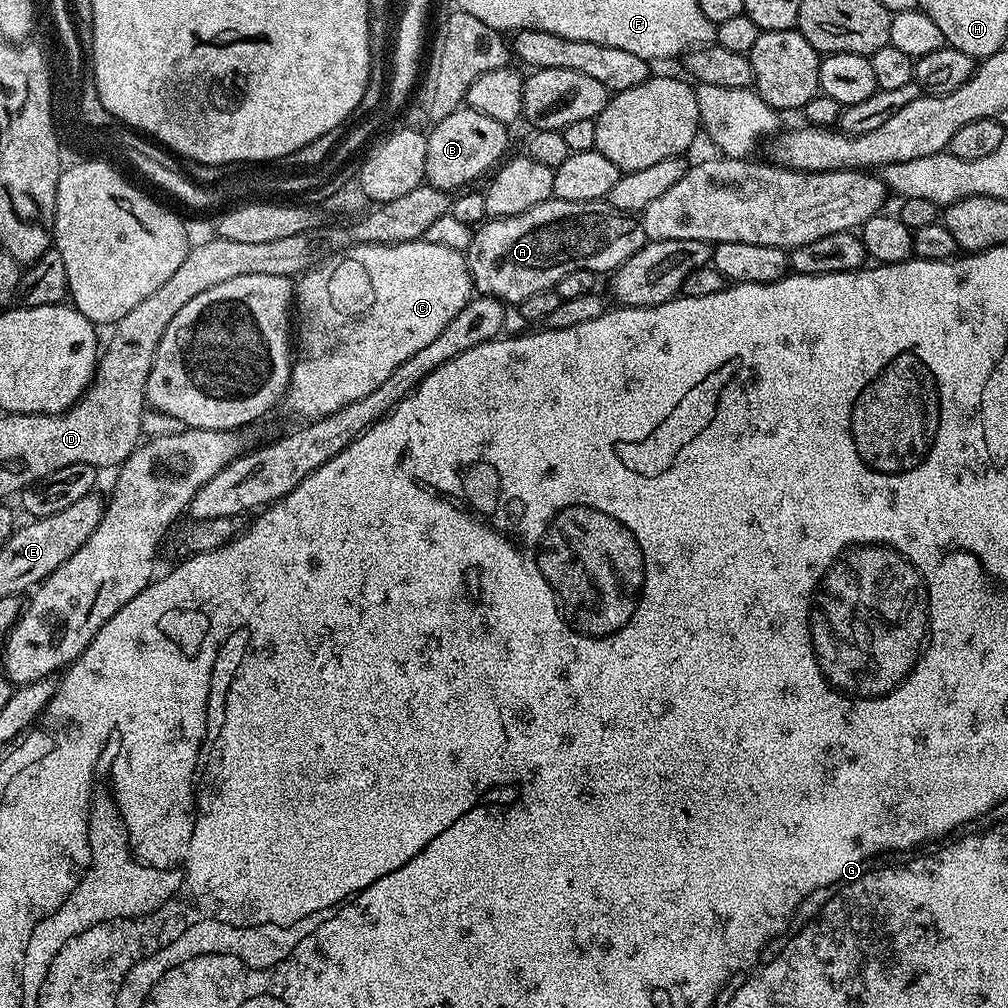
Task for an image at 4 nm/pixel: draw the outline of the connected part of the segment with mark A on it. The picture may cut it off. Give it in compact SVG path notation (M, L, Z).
M553 198L517 216L485 219L473 232L476 233L473 234L472 241L469 242L468 248L466 247L466 259L468 261L468 269L472 275L472 287L479 295L496 296L508 306L520 305L523 300L530 298L530 294L538 294L538 290L555 288L558 281L562 278L566 278L566 274L570 274L570 270L590 270L597 274L603 274L603 272L605 272L605 274L611 274L615 272L616 269L621 268L634 254L638 254L638 250L643 248L646 243L643 223L641 223L635 215L614 210L614 206L610 206L607 199L570 202L569 200L557 200Z

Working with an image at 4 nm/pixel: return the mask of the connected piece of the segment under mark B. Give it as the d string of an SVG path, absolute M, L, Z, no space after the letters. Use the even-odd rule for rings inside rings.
M461 106L457 112L450 114L450 118L435 121L431 128L432 132L427 133L424 179L434 188L463 189L467 180L499 165L505 155L503 152L508 148L509 129L502 122L494 122L494 118L467 106Z

